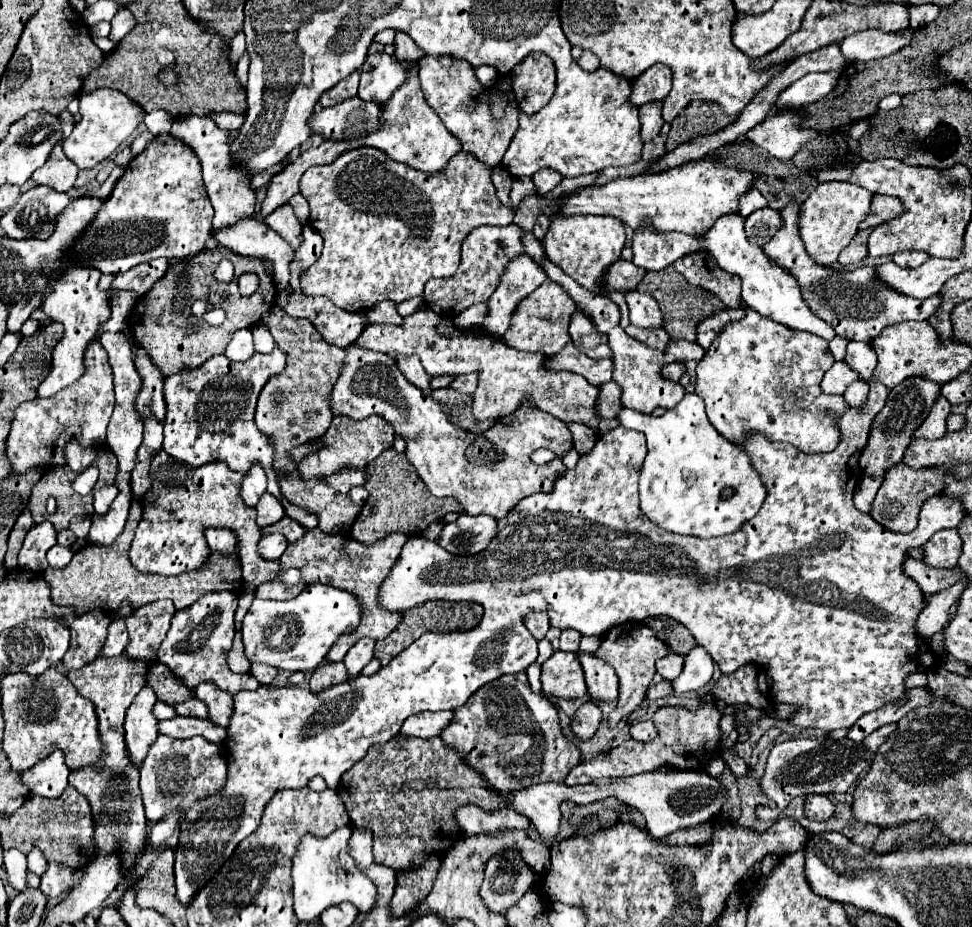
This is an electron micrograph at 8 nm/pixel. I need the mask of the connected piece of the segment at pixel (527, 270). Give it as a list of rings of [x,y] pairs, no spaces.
[[[528,253],[516,255],[502,273],[502,279],[488,299],[488,315],[484,327],[490,335],[502,337],[516,305],[546,279],[546,271]]]

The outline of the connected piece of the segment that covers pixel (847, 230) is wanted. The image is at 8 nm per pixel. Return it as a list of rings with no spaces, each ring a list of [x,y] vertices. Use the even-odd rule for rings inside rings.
[[[820,183],[810,199],[804,201],[802,205],[802,215],[800,215],[800,235],[806,245],[808,255],[822,267],[830,267],[832,263],[838,261],[840,251],[850,245],[854,235],[858,233],[858,225],[870,215],[870,203],[872,203],[874,193],[864,191],[860,185],[852,183]]]

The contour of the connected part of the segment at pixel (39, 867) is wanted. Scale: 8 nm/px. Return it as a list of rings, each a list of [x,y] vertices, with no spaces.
[[[32,847],[32,851],[28,853],[28,869],[36,875],[42,875],[46,871],[46,857],[38,847]]]

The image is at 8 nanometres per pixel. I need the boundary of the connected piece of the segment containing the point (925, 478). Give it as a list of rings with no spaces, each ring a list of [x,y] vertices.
[[[900,463],[898,467],[892,467],[886,473],[886,479],[882,481],[882,487],[874,499],[872,505],[872,519],[878,521],[882,527],[894,531],[894,533],[910,533],[914,531],[918,523],[918,511],[926,499],[940,493],[944,487],[942,471],[940,469],[912,469]]]

